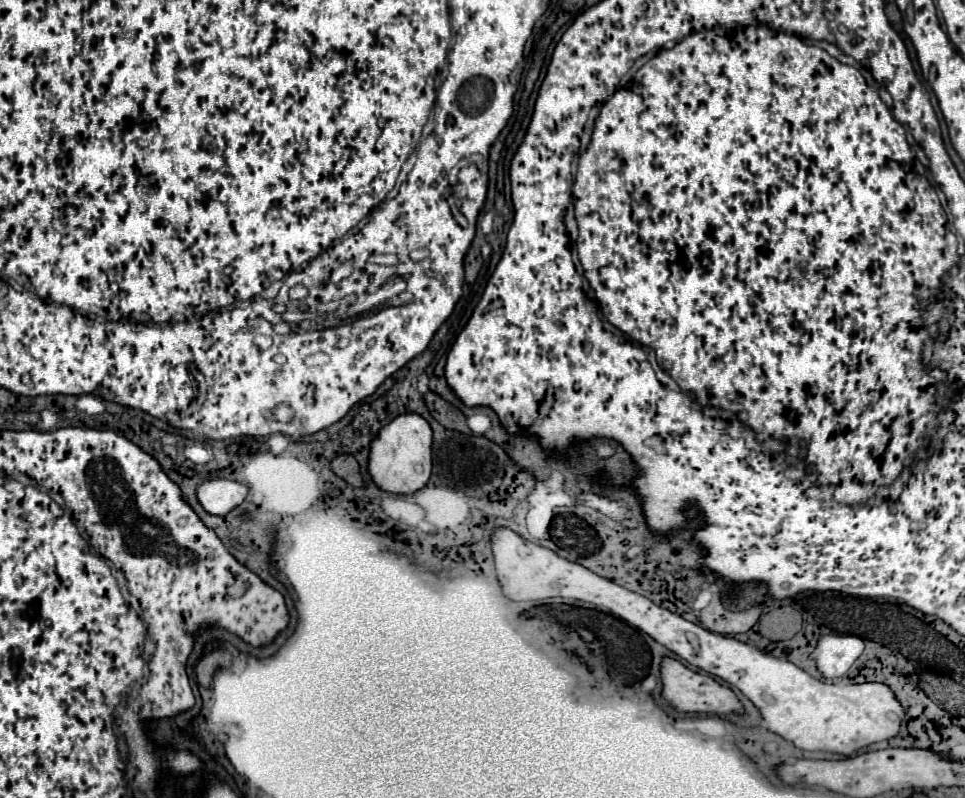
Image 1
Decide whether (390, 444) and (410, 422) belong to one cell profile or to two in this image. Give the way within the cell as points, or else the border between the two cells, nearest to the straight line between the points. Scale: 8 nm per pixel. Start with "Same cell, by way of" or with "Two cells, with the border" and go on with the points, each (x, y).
Same cell, by way of (395, 430)

